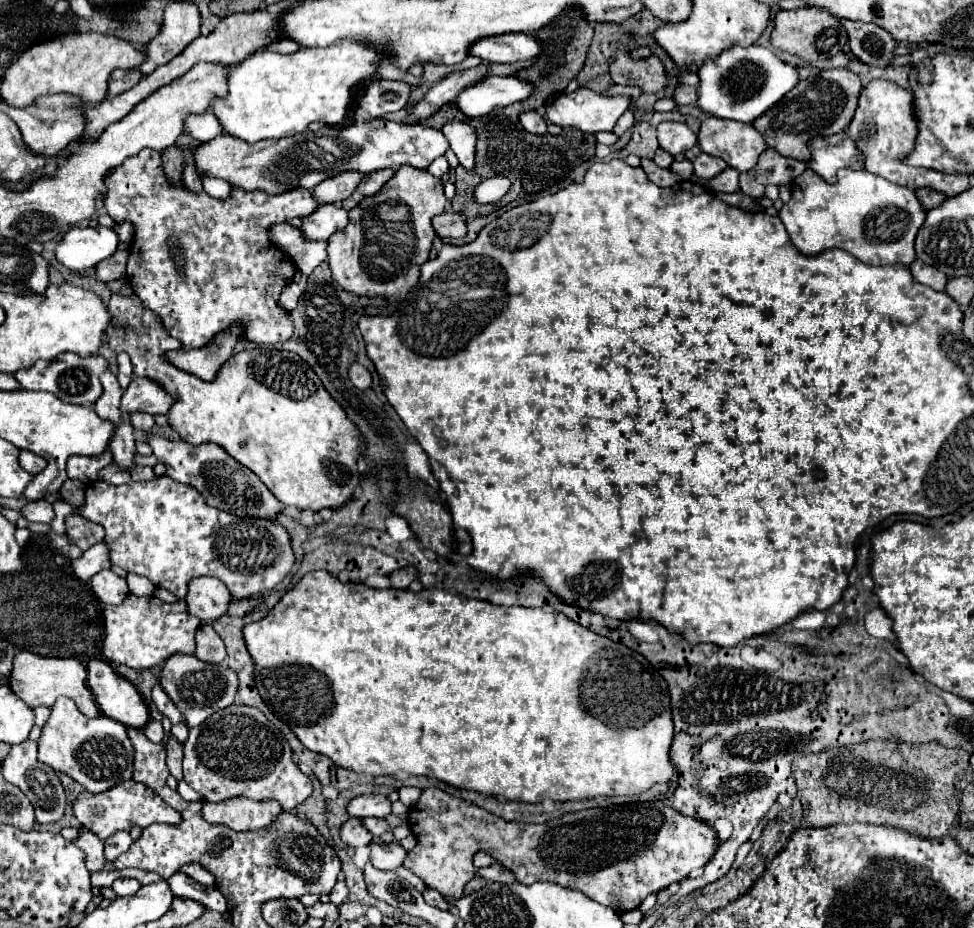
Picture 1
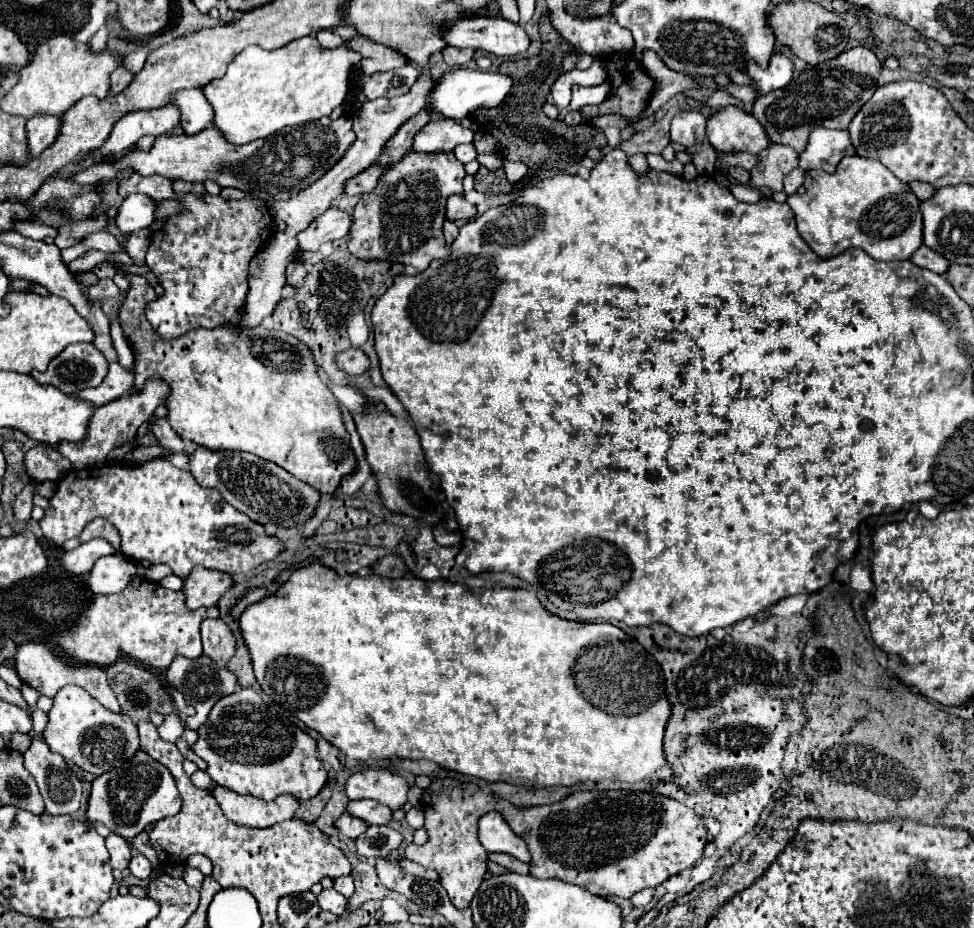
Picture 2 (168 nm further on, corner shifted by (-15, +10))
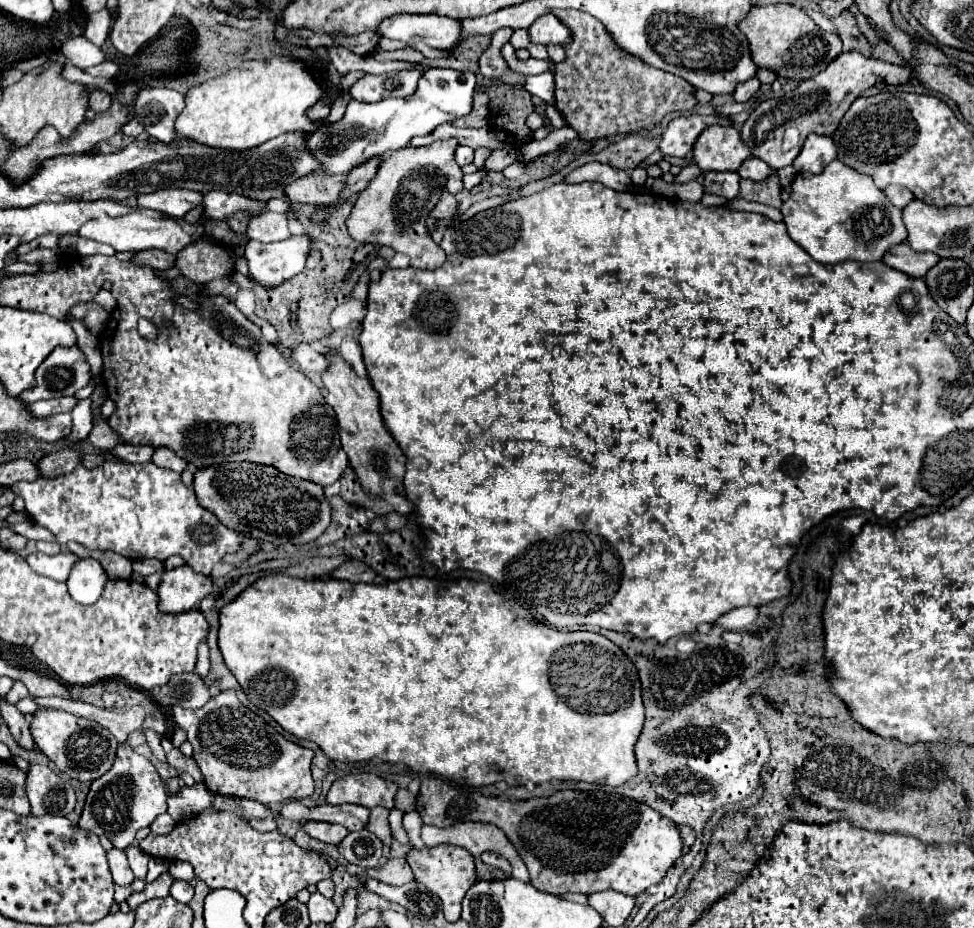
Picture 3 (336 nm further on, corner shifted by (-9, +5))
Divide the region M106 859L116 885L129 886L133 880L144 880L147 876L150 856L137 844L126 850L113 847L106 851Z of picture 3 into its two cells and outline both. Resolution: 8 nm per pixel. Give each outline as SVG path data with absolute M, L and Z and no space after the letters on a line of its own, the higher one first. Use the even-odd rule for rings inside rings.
M137 844L129 846L125 850L127 854L128 863L133 875L138 880L144 880L147 876L148 866L150 856L141 850L141 847Z
M113 847L106 851L106 859L116 885L129 886L136 879L130 869L125 850Z

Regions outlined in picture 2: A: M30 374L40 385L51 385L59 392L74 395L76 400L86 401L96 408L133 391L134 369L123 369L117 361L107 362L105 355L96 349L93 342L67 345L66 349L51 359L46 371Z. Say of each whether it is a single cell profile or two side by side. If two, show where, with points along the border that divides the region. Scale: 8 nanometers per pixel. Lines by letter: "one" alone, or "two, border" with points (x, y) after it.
A: two, border (108, 362), (107, 372), (102, 381), (96, 386), (82, 388), (74, 396)

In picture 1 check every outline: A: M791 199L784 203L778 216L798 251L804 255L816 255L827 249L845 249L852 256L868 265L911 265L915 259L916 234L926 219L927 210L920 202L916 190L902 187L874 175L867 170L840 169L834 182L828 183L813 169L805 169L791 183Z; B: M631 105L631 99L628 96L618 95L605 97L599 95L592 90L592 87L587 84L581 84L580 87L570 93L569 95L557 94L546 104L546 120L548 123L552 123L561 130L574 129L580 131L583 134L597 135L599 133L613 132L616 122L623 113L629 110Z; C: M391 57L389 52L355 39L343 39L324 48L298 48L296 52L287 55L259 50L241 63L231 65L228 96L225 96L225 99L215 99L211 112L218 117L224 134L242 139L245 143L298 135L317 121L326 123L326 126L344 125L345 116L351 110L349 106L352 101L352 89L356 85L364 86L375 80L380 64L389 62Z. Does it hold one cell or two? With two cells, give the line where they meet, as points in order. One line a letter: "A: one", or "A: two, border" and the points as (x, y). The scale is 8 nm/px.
A: one
B: one
C: one

